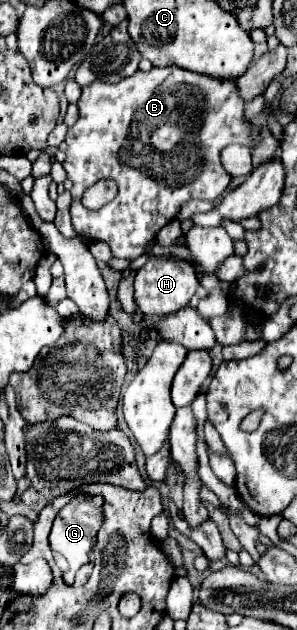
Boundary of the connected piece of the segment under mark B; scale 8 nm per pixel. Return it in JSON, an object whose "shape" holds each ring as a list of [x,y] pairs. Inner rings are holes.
{"shape":[[[154,66],[150,72],[136,70],[132,76],[124,78],[124,80],[120,80],[120,82],[116,82],[116,84],[110,84],[110,82],[104,82],[104,80],[96,80],[96,82],[92,82],[92,84],[84,86],[84,88],[82,88],[82,96],[80,96],[80,100],[78,100],[80,118],[76,120],[74,126],[68,128],[68,134],[66,134],[66,144],[68,144],[68,148],[66,148],[66,160],[64,160],[64,168],[66,168],[66,172],[68,172],[68,180],[72,182],[70,192],[72,192],[74,202],[72,202],[70,214],[72,214],[72,226],[74,226],[74,230],[76,230],[80,236],[88,238],[88,240],[102,240],[102,242],[106,242],[106,244],[110,246],[110,250],[112,250],[112,256],[116,256],[116,258],[134,260],[134,258],[142,256],[142,254],[146,252],[148,244],[152,244],[152,242],[156,240],[156,234],[160,232],[160,228],[166,226],[168,222],[172,222],[172,220],[178,216],[182,204],[186,204],[188,200],[216,200],[222,192],[228,190],[228,186],[230,186],[230,182],[232,182],[232,176],[224,170],[224,166],[222,166],[222,162],[220,162],[220,152],[222,152],[222,148],[228,146],[228,144],[244,144],[244,146],[250,146],[250,148],[254,146],[254,128],[252,128],[252,124],[244,118],[244,104],[246,104],[246,102],[240,100],[238,88],[236,88],[236,82],[234,82],[234,80],[212,80],[210,76],[196,74],[196,72],[188,72],[188,70],[184,70],[184,68],[156,68],[156,66]],[[100,178],[112,178],[112,180],[118,184],[118,194],[116,194],[116,198],[114,198],[110,204],[102,206],[100,210],[88,210],[88,208],[84,208],[84,206],[80,204],[80,198],[82,198],[84,190],[86,190],[88,186],[92,186],[92,184],[94,184],[96,180],[100,180]]]}

